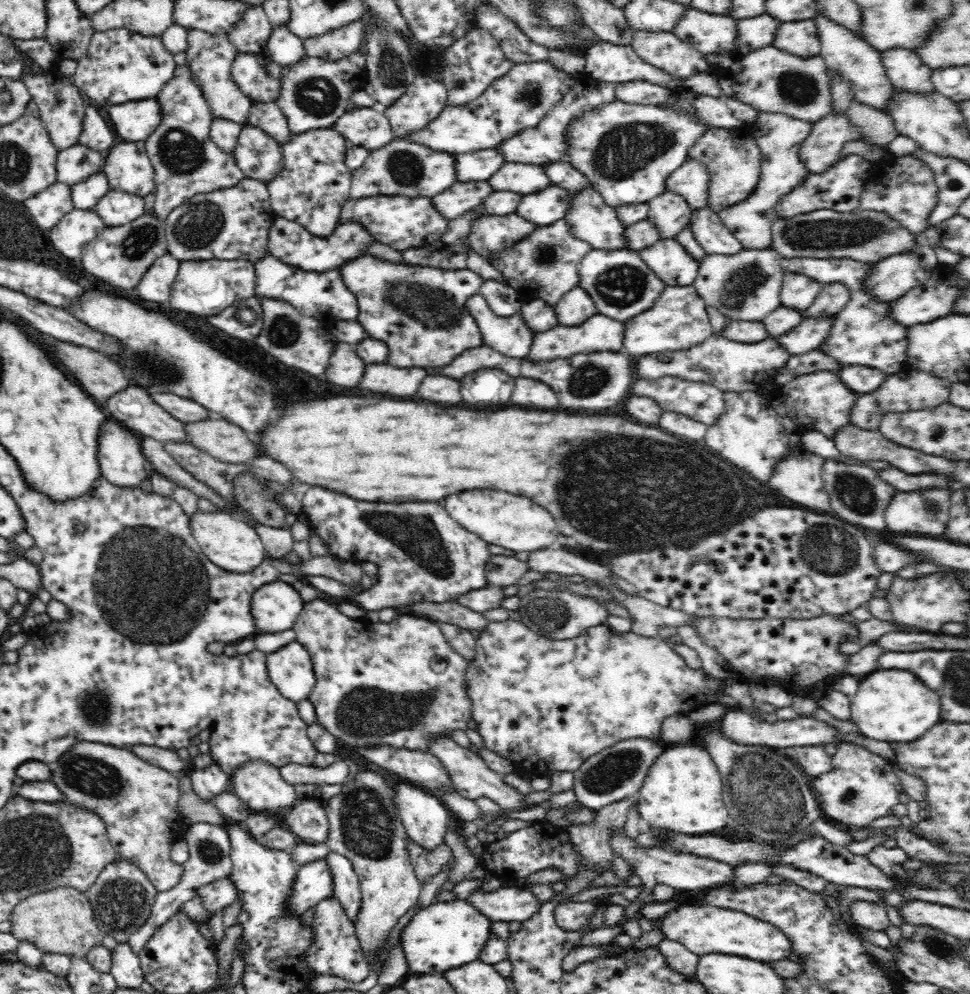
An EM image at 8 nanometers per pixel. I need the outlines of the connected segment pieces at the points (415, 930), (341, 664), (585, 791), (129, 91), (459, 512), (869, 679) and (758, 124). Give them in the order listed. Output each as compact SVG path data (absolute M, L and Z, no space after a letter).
M454 899L450 902L433 902L420 909L404 927L400 934L402 951L406 957L408 970L414 974L443 974L445 970L456 968L479 958L486 941L491 937L490 919L467 901Z
M316 599L304 603L303 609L300 611L291 629L296 633L296 641L307 648L314 665L316 683L309 699L314 706L317 723L324 729L330 731L335 737L349 744L349 747L360 748L388 745L394 748L408 748L410 750L426 752L429 742L438 735L448 737L448 734L455 729L462 731L470 730L468 728L468 722L472 720L472 702L467 697L468 695L466 695L466 670L468 670L468 660L456 653L453 648L450 648L450 645L446 642L436 622L420 616L403 613L398 613L398 615L388 623L382 621L372 622L366 616L348 618L337 609L337 606L333 606L323 599Z
M627 738L589 756L582 762L580 768L573 772L572 790L576 800L584 807L598 810L607 804L636 797L644 786L644 780L648 777L652 763L663 753L665 746L646 738Z
M117 28L95 32L91 36L86 54L78 60L78 66L73 74L74 85L80 89L83 96L96 107L114 106L145 98L156 98L162 87L174 76L176 68L174 55L164 48L160 35L146 36L142 33L130 31L126 28Z
M470 490L444 498L444 506L458 524L478 535L487 544L496 544L516 553L557 546L556 537L559 534L552 514L528 498L496 490Z
M880 670L859 679L858 692L850 695L851 721L864 736L889 743L912 742L940 722L940 700L908 670Z
M759 113L758 118L752 123L749 133L756 139L762 153L759 184L747 200L719 212L720 221L744 245L744 249L771 248L774 224L771 220L777 214L775 205L811 174L800 159L800 148L803 140L810 134L812 125L782 113Z

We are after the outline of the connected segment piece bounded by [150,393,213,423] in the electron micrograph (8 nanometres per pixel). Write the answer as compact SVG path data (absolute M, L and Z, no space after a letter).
M152 393L152 399L167 410L176 419L186 422L200 422L212 418L212 413L192 399L181 397L172 393Z

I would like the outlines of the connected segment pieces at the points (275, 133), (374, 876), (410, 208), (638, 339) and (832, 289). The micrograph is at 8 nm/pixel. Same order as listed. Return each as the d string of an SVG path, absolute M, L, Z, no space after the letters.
M254 102L245 124L264 129L279 143L286 142L292 133L286 115L275 102Z
M366 769L351 774L349 780L342 784L342 792L323 803L329 820L329 833L325 843L330 851L336 851L352 861L352 867L359 878L362 898L354 929L364 960L368 965L374 964L375 960L375 970L378 974L390 958L391 949L384 948L390 932L398 924L398 920L417 904L423 885L418 882L416 873L413 872L413 864L406 850L408 834L397 817L393 799L394 787L389 786L380 774Z
M367 197L359 200L350 198L338 216L338 225L358 221L372 234L376 242L392 248L418 247L441 239L448 229L449 220L440 215L428 197Z
M694 285L666 286L663 296L642 314L624 322L623 346L630 354L644 356L654 352L688 350L714 335L714 329L704 300L698 296Z
M833 282L825 284L820 291L820 295L812 304L812 307L802 310L802 318L819 317L838 314L850 301L851 293L848 285L844 283Z

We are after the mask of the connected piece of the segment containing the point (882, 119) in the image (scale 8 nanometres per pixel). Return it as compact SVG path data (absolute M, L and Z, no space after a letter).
M853 102L846 113L850 121L860 127L862 135L866 135L872 143L885 150L887 144L900 134L890 115L881 110L874 110L859 102Z

